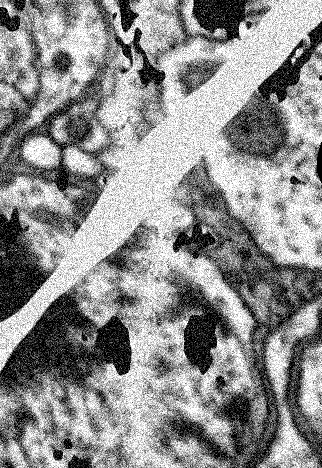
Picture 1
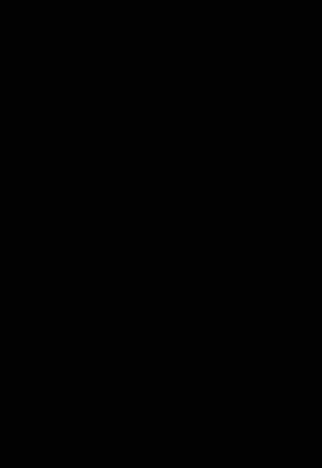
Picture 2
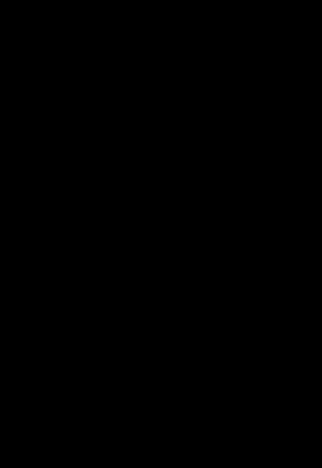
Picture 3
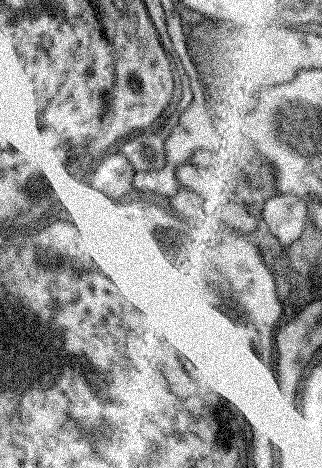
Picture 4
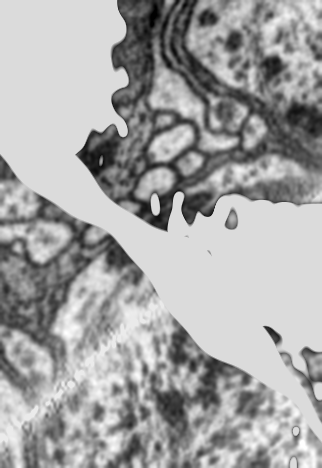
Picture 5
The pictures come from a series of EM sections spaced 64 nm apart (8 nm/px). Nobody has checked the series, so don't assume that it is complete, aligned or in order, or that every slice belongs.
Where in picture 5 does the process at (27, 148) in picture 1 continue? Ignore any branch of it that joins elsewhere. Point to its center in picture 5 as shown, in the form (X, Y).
(253, 133)

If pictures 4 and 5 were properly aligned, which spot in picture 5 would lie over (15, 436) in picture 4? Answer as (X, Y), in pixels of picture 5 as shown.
(263, 395)

